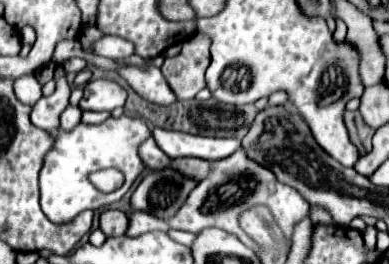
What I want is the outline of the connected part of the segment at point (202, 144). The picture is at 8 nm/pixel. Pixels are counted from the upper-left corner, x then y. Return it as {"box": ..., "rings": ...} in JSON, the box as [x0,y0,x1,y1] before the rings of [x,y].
{"box":[153,128,239,160],"rings":[[[153,128],[153,138],[157,146],[169,156],[169,158],[181,158],[181,156],[195,156],[205,160],[223,160],[231,156],[239,148],[239,140],[227,140],[227,138],[203,138],[203,136],[191,136],[185,132],[175,130],[163,130]]]}

